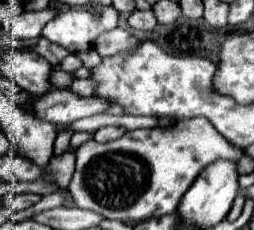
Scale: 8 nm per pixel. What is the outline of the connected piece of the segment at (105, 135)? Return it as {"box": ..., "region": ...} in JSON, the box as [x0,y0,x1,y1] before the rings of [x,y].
{"box":[95,126,127,142],"region":[[[105,126],[105,128],[99,128],[95,132],[95,140],[97,142],[109,142],[109,140],[115,140],[115,138],[121,138],[127,130],[123,126]]]}

